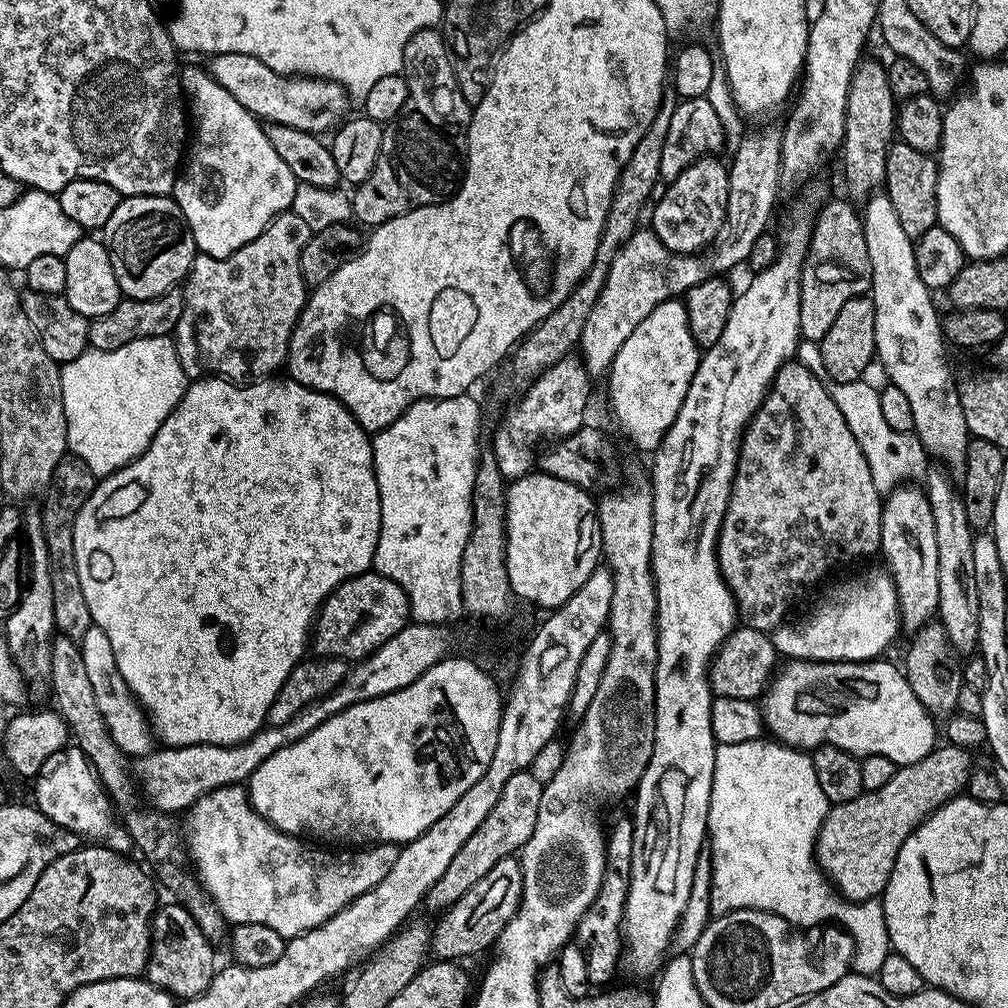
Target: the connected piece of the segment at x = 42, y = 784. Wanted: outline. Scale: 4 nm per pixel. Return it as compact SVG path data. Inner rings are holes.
M67 746L60 752L51 754L34 777L34 784L35 807L39 808L42 814L46 814L46 818L85 841L102 842L103 847L112 848L115 852L128 854L133 851L134 845L128 837L128 831L114 815L111 796L80 748Z

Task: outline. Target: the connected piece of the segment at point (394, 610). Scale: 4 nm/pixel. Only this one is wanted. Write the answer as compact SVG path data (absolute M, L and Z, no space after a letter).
M369 570L342 582L330 593L314 621L314 648L321 657L359 662L382 647L409 623L408 599L390 578Z

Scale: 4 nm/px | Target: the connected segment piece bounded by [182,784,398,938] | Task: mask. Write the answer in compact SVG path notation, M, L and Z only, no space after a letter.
M227 784L225 788L215 788L213 792L208 792L202 798L195 800L183 817L182 831L186 837L186 847L195 879L206 893L207 899L211 900L218 911L223 914L225 921L232 926L246 922L262 922L262 926L270 926L270 930L278 930L278 934L282 934L285 938L291 938L311 928L317 928L319 924L326 922L334 914L338 914L352 900L357 900L359 896L370 891L375 884L382 882L382 878L386 878L386 874L390 874L390 866L394 866L398 851L397 845L377 843L375 846L369 847L372 848L369 852L340 852L344 850L332 851L336 853L323 852L320 849L323 847L313 846L303 839L280 832L269 820L259 816L248 803L248 790L244 784Z

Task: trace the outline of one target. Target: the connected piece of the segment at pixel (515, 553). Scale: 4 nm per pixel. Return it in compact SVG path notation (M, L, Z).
M533 470L527 476L520 476L507 485L504 498L506 510L506 570L510 578L513 597L537 604L543 610L562 606L602 560L600 543L600 517L598 504L593 493L579 488L574 482L554 478L548 472Z

